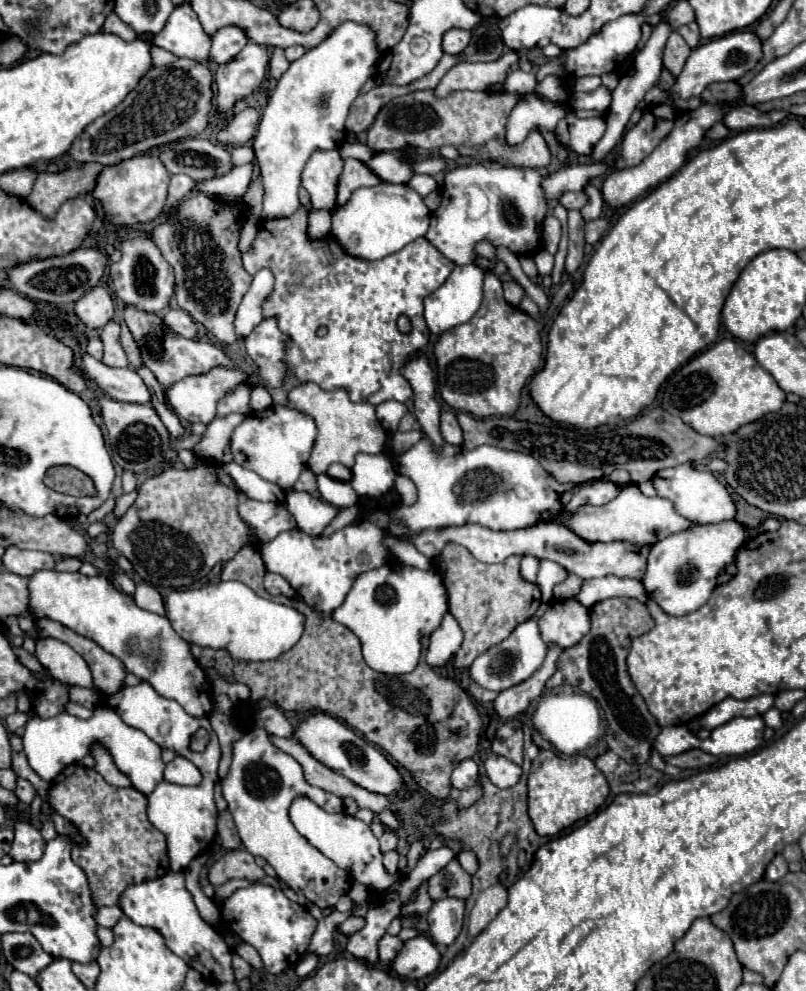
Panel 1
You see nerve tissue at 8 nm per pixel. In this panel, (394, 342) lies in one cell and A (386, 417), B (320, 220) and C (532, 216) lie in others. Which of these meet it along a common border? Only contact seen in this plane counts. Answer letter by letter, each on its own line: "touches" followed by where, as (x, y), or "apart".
A: touches (390, 400)
B: touches (307, 231)
C: touches (439, 250)

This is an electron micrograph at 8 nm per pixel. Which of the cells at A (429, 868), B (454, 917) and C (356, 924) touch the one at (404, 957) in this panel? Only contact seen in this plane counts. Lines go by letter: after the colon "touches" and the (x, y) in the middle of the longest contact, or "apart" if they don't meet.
A: apart
B: touches (432, 941)
C: apart

